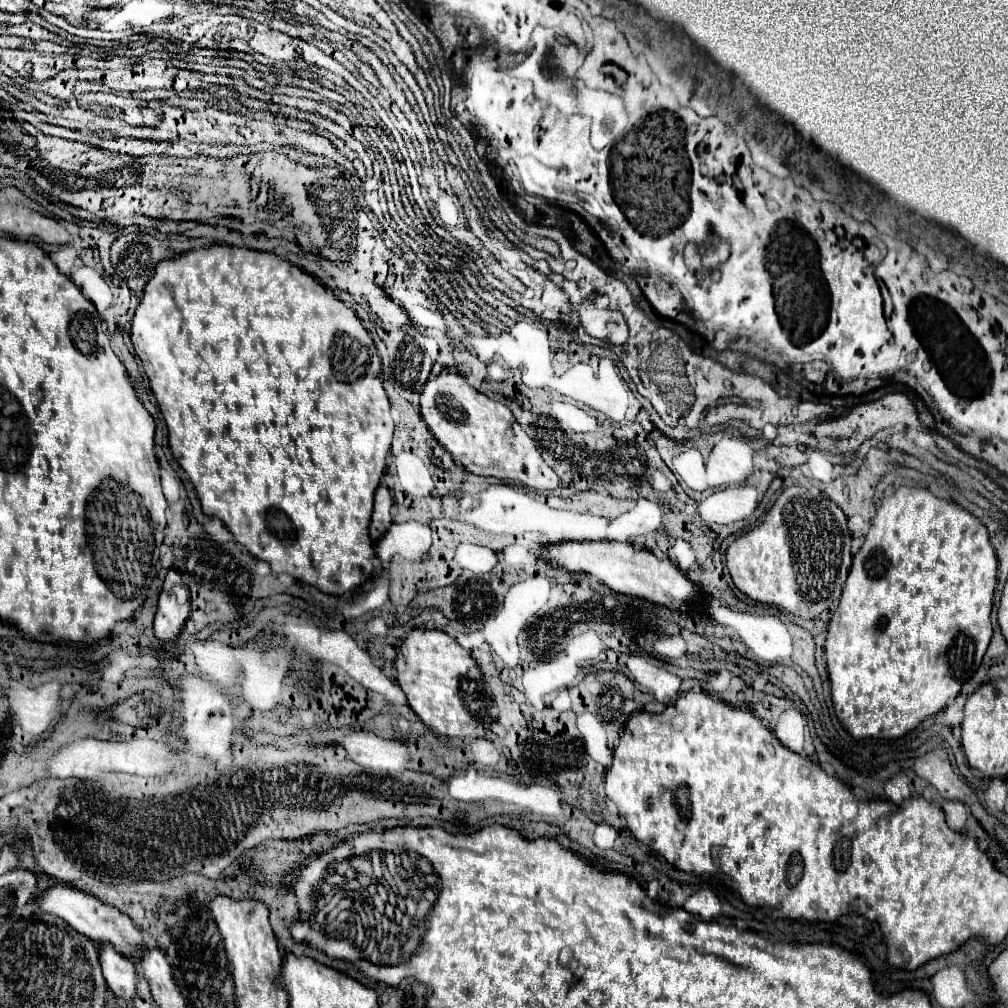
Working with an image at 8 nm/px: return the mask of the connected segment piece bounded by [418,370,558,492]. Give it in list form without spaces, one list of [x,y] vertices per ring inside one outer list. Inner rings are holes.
[[[442,370],[422,386],[418,398],[422,418],[434,438],[452,454],[454,462],[464,466],[464,470],[478,476],[494,476],[514,484],[524,484],[540,492],[556,490],[558,476],[542,460],[532,438],[514,420],[512,412],[504,404],[472,388],[462,374]]]

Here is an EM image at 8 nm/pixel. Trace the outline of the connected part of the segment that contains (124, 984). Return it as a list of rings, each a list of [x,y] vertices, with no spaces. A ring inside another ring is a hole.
[[[102,944],[100,948],[100,964],[104,972],[104,980],[110,990],[124,1000],[132,1000],[136,994],[136,966],[120,954],[112,944]]]

